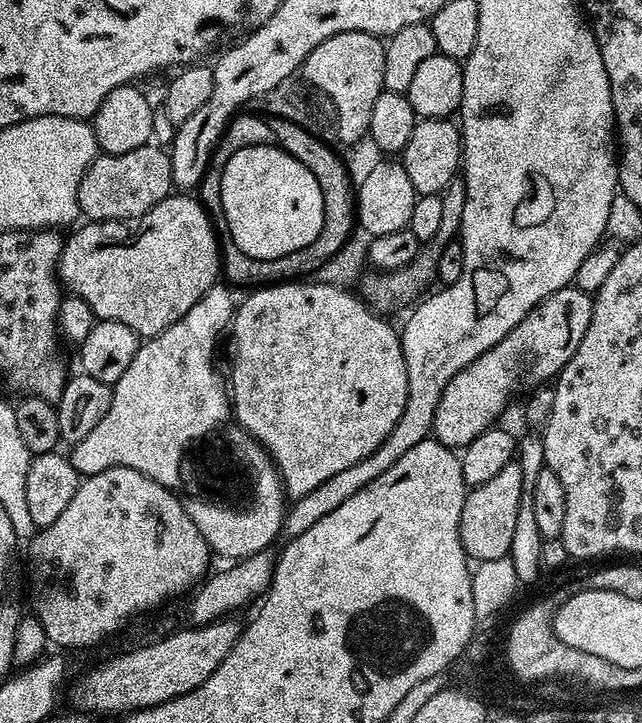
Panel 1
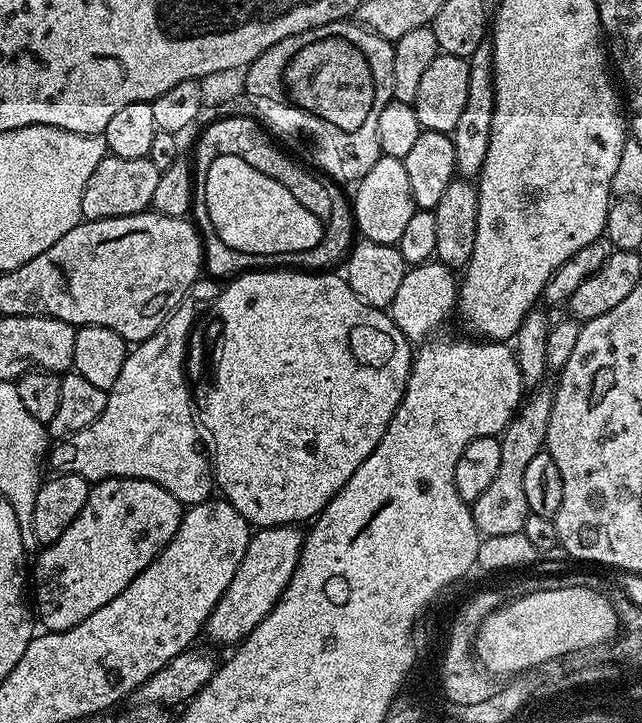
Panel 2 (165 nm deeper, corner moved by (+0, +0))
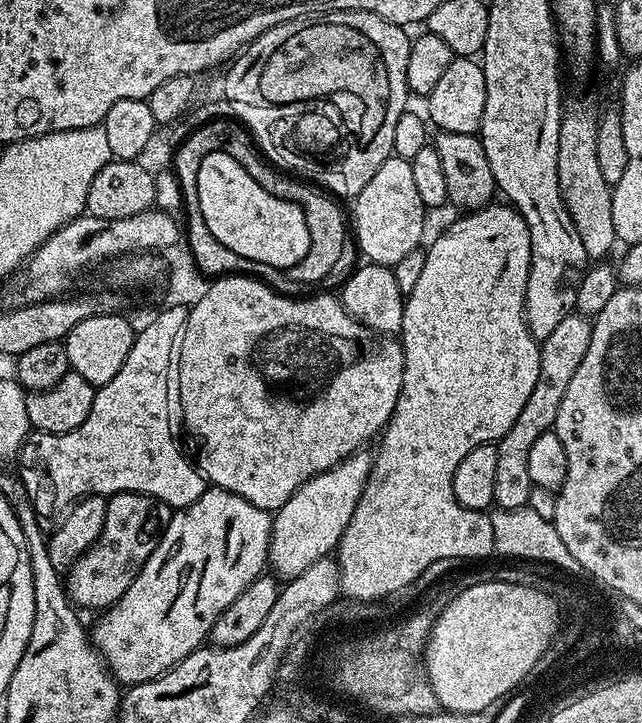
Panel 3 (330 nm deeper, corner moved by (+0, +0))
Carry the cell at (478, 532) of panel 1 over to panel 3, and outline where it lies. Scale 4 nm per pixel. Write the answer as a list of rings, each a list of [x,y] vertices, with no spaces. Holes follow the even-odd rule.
[[[573,314],[562,318],[550,338],[540,344],[540,365],[538,366],[538,382],[534,382],[534,390],[530,390],[530,398],[526,398],[526,406],[522,406],[522,414],[518,414],[518,422],[506,430],[504,437],[496,444],[498,463],[494,478],[493,505],[497,509],[514,511],[527,505],[532,490],[530,482],[529,455],[530,446],[534,446],[543,432],[551,432],[556,427],[558,406],[562,406],[562,398],[566,395],[566,386],[570,386],[570,378],[578,371],[582,358],[586,358],[586,346],[590,346],[592,320],[587,316]]]

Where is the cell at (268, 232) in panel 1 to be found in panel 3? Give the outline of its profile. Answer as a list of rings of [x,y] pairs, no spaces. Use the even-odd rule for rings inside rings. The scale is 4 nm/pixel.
[[[212,153],[202,158],[202,166],[198,166],[198,203],[202,206],[202,218],[206,218],[206,226],[210,226],[210,234],[214,234],[214,238],[218,238],[226,250],[234,250],[236,256],[289,270],[305,258],[306,250],[310,247],[309,231],[306,230],[306,221],[299,206],[275,197],[258,186],[250,174],[228,154]]]

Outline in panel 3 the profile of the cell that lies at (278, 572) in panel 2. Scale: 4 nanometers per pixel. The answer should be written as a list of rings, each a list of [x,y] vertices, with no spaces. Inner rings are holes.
[[[361,450],[353,456],[347,456],[341,464],[336,464],[330,470],[310,478],[282,507],[276,509],[272,516],[268,564],[281,581],[294,579],[298,574],[302,574],[302,570],[310,570],[314,562],[331,557],[339,549],[342,534],[354,514],[354,506],[358,506],[358,498],[362,498],[362,490],[372,469],[372,458],[373,453],[368,450]]]

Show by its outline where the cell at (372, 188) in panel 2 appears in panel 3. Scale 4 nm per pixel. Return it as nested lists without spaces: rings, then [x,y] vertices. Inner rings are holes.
[[[391,155],[378,166],[378,174],[362,186],[355,196],[350,216],[356,219],[355,243],[365,261],[373,264],[395,266],[415,248],[421,247],[424,236],[424,215],[426,209],[422,198],[418,198],[418,186],[414,183],[414,173],[410,171],[412,161]]]

